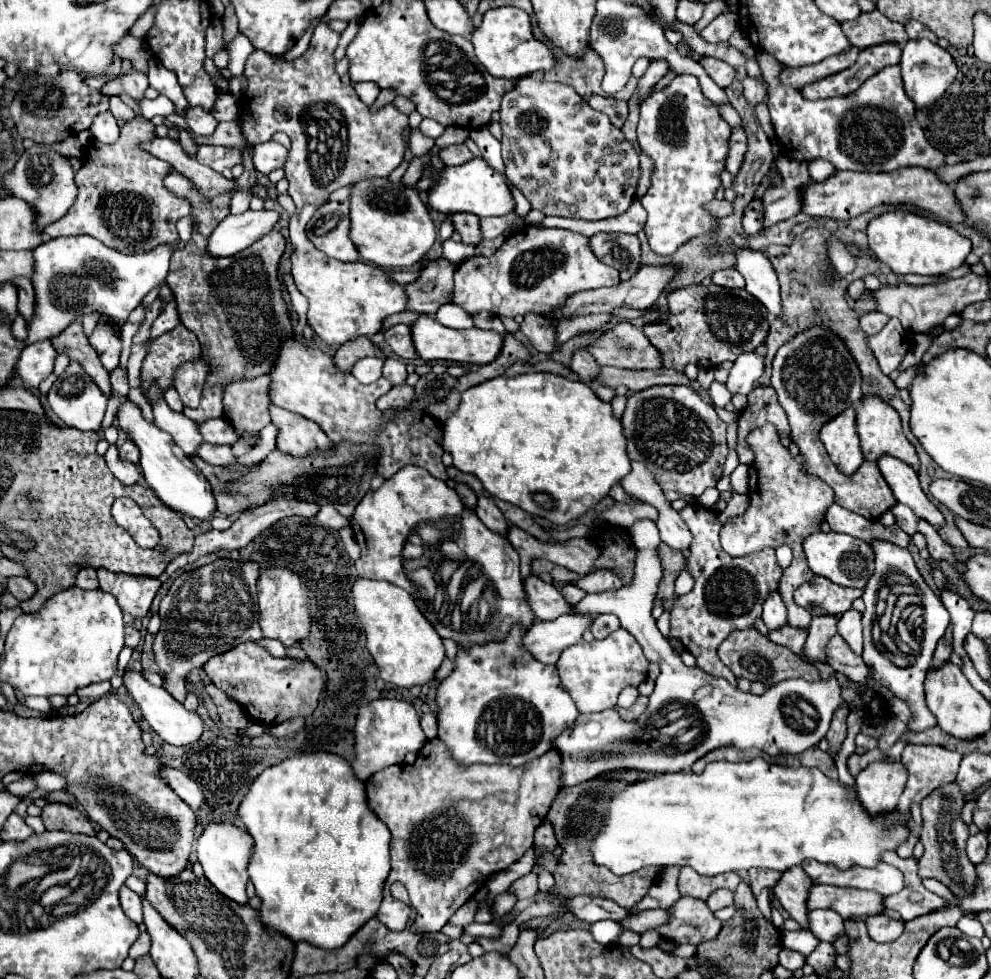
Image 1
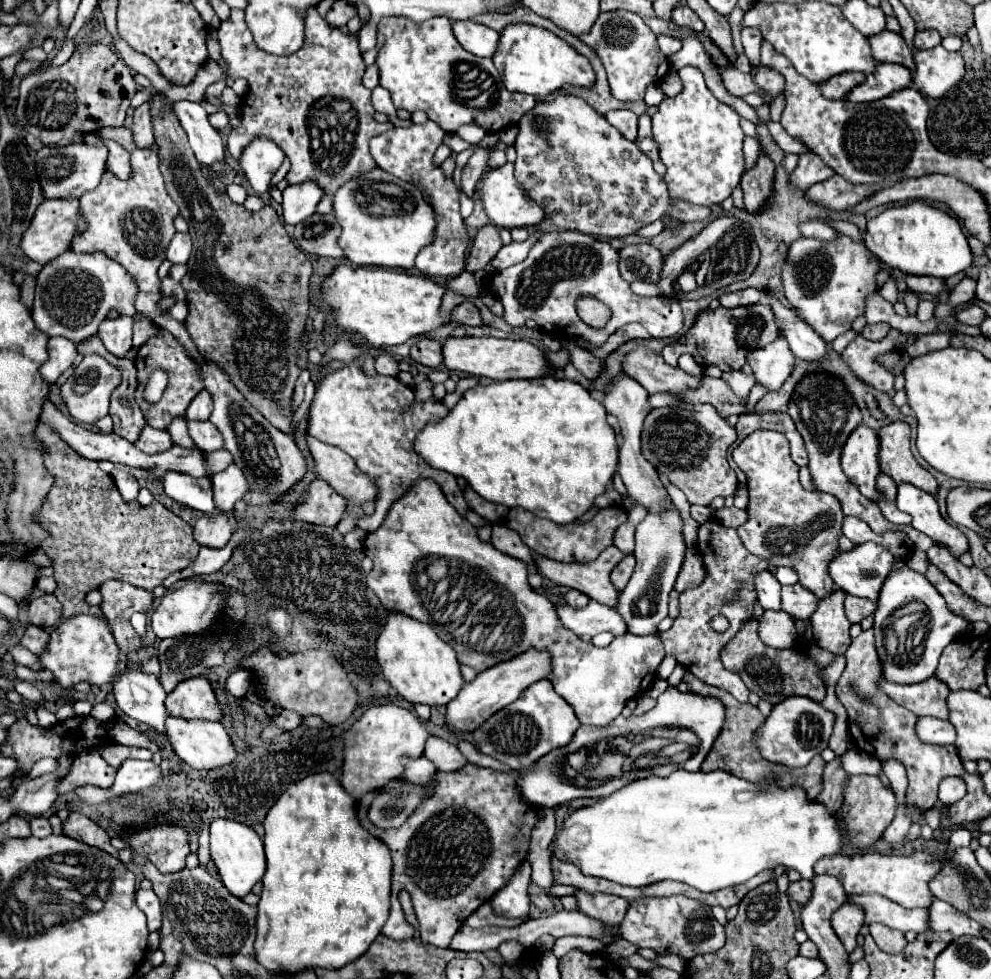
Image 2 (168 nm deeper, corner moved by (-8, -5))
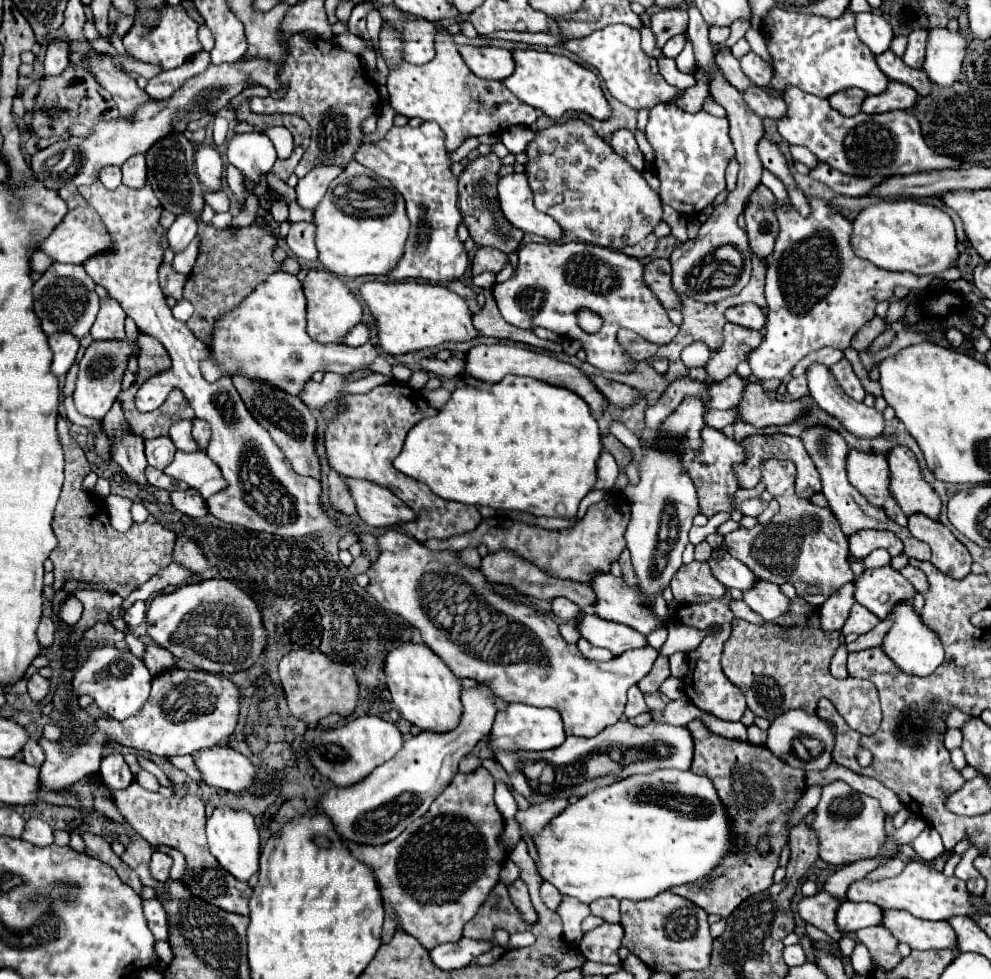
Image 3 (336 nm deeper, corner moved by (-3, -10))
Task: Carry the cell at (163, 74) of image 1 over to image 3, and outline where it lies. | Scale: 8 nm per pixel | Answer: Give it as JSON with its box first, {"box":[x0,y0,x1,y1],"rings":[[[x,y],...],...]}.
{"box":[194,144,222,192],"rings":[[[194,144],[196,148],[196,172],[200,182],[210,192],[222,190],[222,158],[220,154],[204,144]]]}

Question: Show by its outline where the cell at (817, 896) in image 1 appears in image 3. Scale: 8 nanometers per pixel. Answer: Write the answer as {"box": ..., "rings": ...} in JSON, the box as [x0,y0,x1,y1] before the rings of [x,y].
{"box":[884,910,960,954],"rings":[[[884,910],[884,926],[912,950],[948,948],[952,954],[960,954],[956,932],[948,922],[924,922],[904,910]]]}

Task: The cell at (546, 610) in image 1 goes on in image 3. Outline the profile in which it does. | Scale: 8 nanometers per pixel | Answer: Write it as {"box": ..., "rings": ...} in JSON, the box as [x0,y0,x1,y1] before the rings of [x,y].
{"box":[578,614,648,656],"rings":[[[586,614],[582,622],[578,622],[578,630],[588,642],[608,648],[614,656],[620,656],[632,648],[644,648],[648,644],[646,636],[632,630],[630,626],[616,626],[614,622],[604,622],[598,616]]]}

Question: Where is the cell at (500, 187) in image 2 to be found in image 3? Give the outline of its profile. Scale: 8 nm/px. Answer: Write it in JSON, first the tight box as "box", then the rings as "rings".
{"box":[498,174,564,242],"rings":[[[510,174],[504,176],[498,184],[498,196],[500,196],[500,208],[504,210],[504,216],[512,226],[532,232],[538,236],[544,236],[550,242],[556,242],[564,236],[560,224],[534,208],[534,194],[528,184],[526,174]]]}

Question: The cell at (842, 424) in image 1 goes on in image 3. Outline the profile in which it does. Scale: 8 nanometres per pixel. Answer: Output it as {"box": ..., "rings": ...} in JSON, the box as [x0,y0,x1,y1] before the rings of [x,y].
{"box":[846,450,908,526],"rings":[[[850,450],[846,462],[850,484],[864,494],[870,504],[882,508],[890,520],[906,526],[908,516],[900,510],[888,488],[890,470],[886,458],[882,454],[860,454],[858,450]]]}

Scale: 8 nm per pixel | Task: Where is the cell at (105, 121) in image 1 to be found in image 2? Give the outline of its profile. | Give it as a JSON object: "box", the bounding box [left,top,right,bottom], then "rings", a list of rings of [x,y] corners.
{"box":[105,139,131,179],"rings":[[[105,139],[105,147],[109,149],[109,159],[107,159],[109,169],[111,169],[119,179],[127,179],[129,173],[131,173],[129,153],[127,153],[117,141],[111,141],[111,139]]]}

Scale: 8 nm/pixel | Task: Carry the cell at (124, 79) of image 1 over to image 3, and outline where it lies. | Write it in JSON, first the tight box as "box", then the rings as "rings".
{"box":[122,154,146,188],"rings":[[[136,154],[122,166],[122,184],[128,188],[144,188],[146,184],[146,162],[144,156]]]}

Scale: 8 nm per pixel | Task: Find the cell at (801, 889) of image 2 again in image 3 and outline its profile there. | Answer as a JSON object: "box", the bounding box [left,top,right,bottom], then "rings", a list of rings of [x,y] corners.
{"box":[798,892,844,940],"rings":[[[818,892],[816,896],[802,898],[798,904],[800,918],[808,924],[814,924],[820,928],[824,934],[828,934],[832,940],[840,940],[844,934],[836,928],[836,910],[840,908],[842,900],[828,894],[828,892]]]}

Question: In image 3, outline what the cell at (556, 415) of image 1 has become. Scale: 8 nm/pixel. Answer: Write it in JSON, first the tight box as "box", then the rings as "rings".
{"box":[394,376,602,518],"rings":[[[508,376],[484,388],[456,388],[436,416],[420,420],[406,436],[404,448],[394,460],[402,474],[426,484],[444,500],[492,506],[496,510],[530,512],[532,516],[572,518],[580,500],[596,482],[596,460],[602,452],[598,424],[588,404],[566,388],[536,382],[534,378]]]}

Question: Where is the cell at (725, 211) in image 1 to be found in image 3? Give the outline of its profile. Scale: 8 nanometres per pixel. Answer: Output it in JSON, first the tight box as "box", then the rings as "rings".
{"box":[526,120,662,250],"rings":[[[570,120],[536,132],[536,140],[528,146],[526,154],[526,174],[536,208],[550,214],[564,232],[578,236],[586,244],[622,250],[644,240],[662,220],[662,202],[642,174],[632,170],[582,120]]]}

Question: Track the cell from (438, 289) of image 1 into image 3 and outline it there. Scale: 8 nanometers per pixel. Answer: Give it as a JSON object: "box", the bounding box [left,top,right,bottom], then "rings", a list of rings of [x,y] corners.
{"box":[474,289,560,352],"rings":[[[484,289],[482,293],[485,295],[486,301],[484,308],[480,314],[474,314],[474,322],[476,322],[476,328],[480,330],[482,336],[494,336],[494,338],[508,338],[508,340],[514,340],[514,342],[524,342],[528,346],[536,346],[536,348],[544,348],[544,350],[550,350],[550,352],[560,352],[560,344],[552,344],[548,340],[540,340],[532,330],[520,330],[512,324],[508,324],[496,302],[490,289]]]}

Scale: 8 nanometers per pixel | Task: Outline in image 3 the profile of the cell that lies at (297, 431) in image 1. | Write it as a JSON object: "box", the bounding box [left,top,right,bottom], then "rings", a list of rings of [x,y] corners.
{"box":[346,478,418,528],"rings":[[[346,478],[350,494],[356,502],[358,516],[372,528],[396,528],[406,522],[414,522],[418,516],[412,508],[400,502],[388,488]]]}

